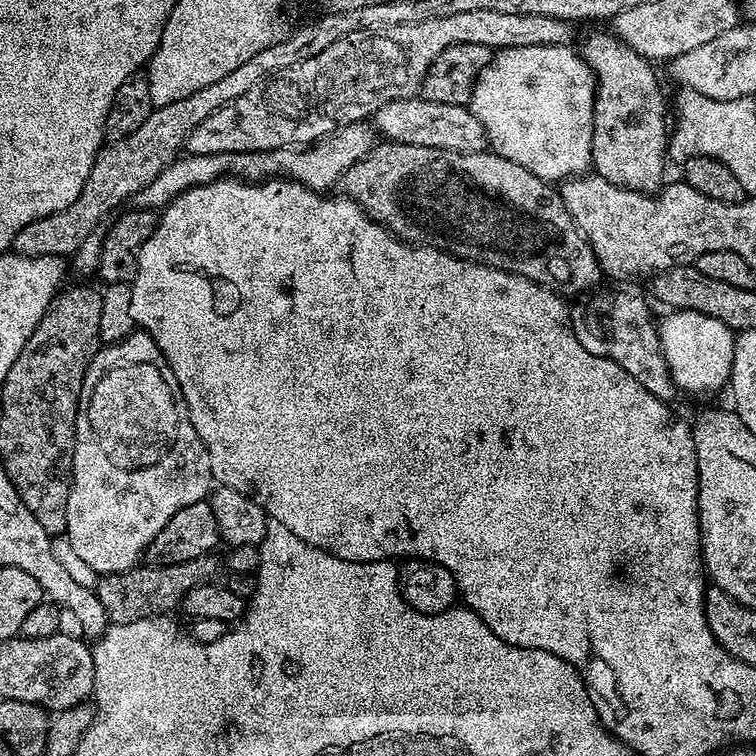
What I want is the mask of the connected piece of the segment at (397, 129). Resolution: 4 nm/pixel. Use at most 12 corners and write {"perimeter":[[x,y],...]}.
{"perimeter":[[423,98],[386,102],[385,141],[482,152],[488,135],[471,107]]}

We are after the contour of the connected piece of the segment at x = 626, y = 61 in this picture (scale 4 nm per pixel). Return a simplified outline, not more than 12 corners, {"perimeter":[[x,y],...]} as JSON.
{"perimeter":[[611,31],[582,55],[598,77],[592,168],[655,194],[670,112],[653,65]]}

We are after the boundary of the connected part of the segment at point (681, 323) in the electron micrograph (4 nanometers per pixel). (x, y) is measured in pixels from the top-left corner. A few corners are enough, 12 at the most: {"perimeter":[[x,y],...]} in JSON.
{"perimeter":[[698,310],[659,321],[677,389],[732,379],[734,329]]}

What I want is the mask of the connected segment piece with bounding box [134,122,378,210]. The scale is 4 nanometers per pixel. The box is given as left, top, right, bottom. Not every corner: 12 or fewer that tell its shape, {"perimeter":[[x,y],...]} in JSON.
{"perimeter":[[361,122],[311,146],[184,154],[138,208],[160,210],[186,190],[231,176],[287,178],[324,194],[368,156],[378,136]]}

